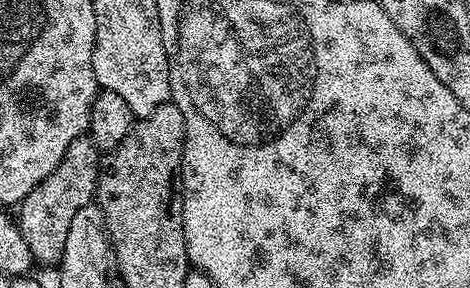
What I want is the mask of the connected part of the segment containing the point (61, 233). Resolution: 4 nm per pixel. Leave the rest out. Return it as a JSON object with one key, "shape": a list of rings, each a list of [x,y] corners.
{"shape":[[[88,134],[75,137],[71,145],[67,145],[67,153],[63,161],[19,205],[19,226],[23,233],[23,241],[27,241],[27,249],[31,249],[34,260],[38,264],[60,264],[63,249],[67,249],[67,233],[71,233],[71,220],[75,213],[83,209],[83,205],[94,202],[97,193],[97,178],[102,152],[98,151]]]}

